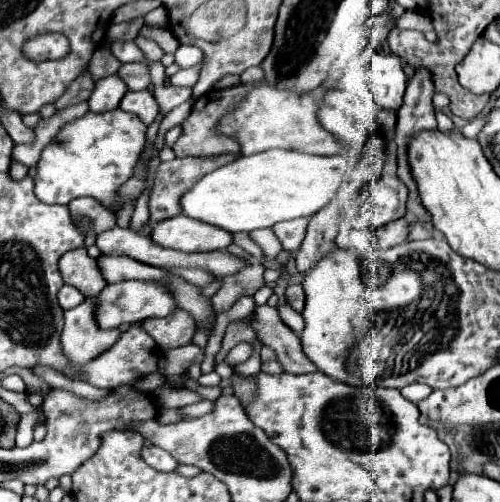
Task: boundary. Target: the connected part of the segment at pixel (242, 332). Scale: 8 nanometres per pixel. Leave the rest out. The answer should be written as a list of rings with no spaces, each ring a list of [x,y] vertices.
[[[234,321],[234,323],[228,325],[226,335],[224,335],[224,341],[222,341],[222,349],[218,351],[218,355],[214,357],[214,361],[220,363],[220,361],[226,357],[226,353],[228,353],[232,347],[236,347],[238,343],[250,343],[250,345],[252,345],[252,343],[256,343],[256,335],[254,335],[254,331],[252,331],[246,323]]]

